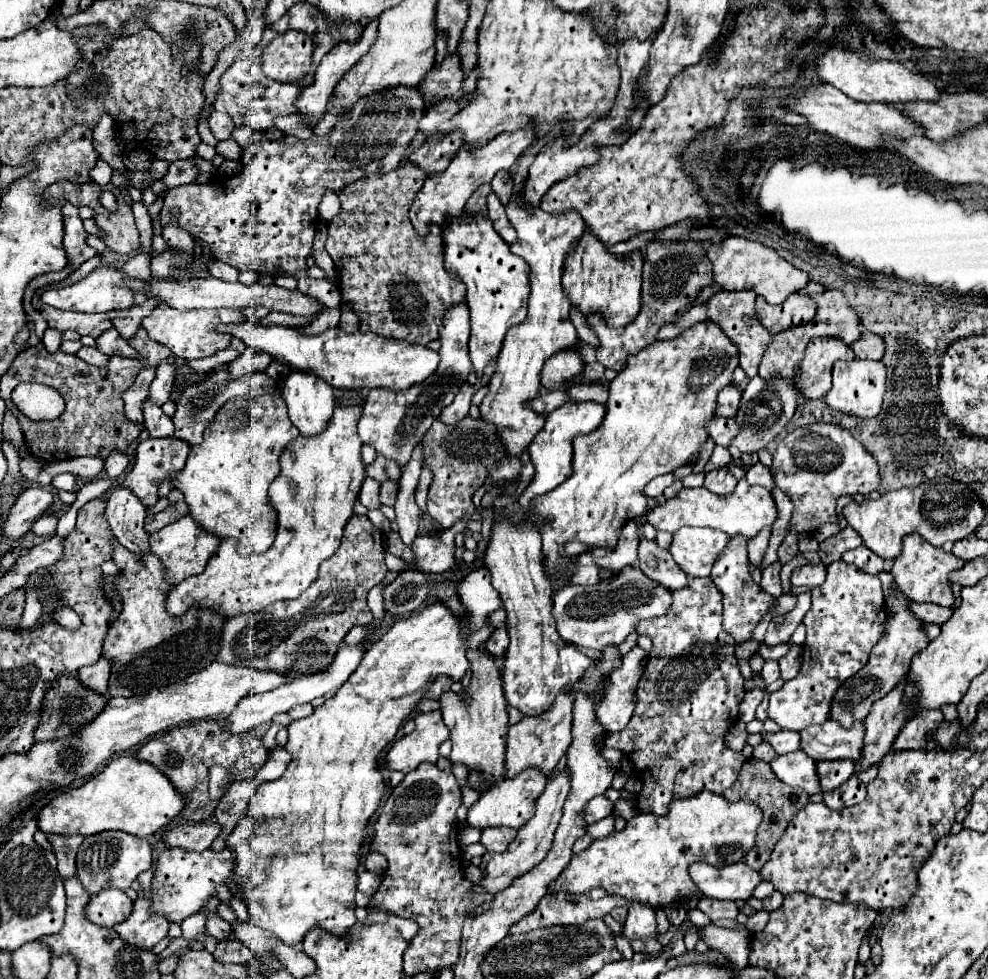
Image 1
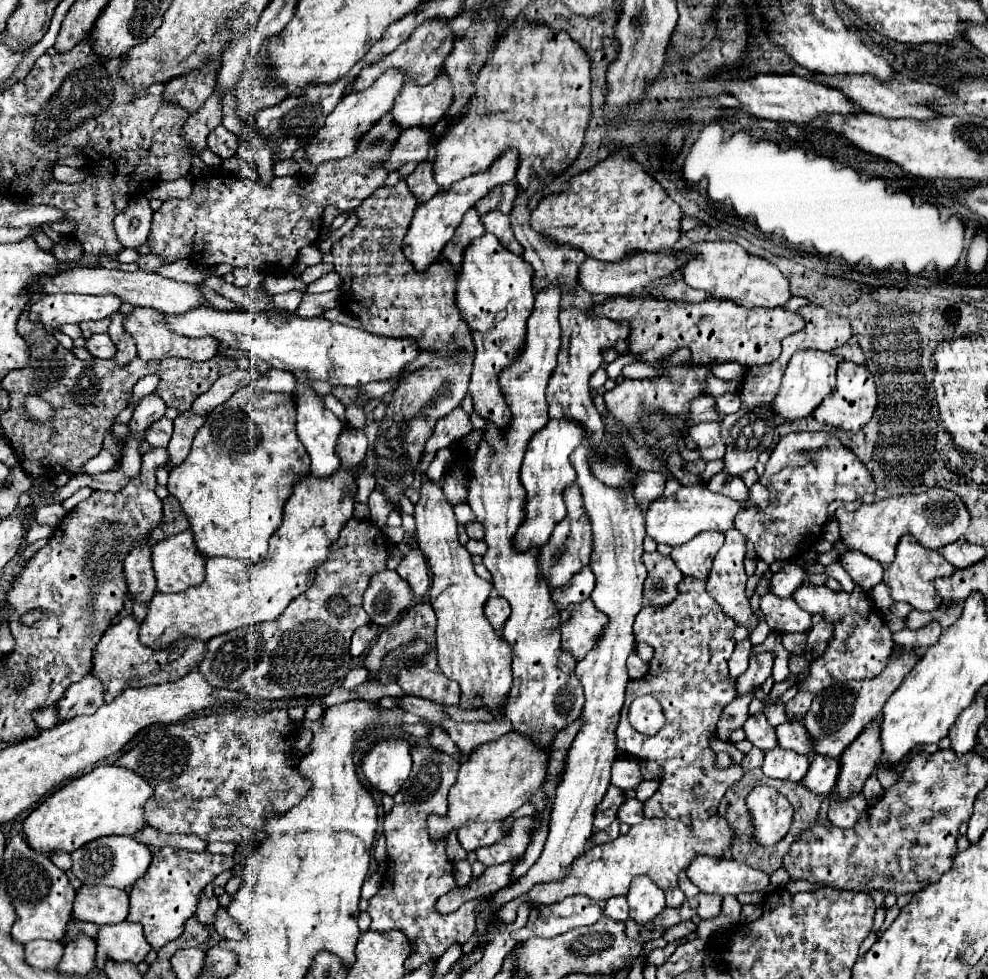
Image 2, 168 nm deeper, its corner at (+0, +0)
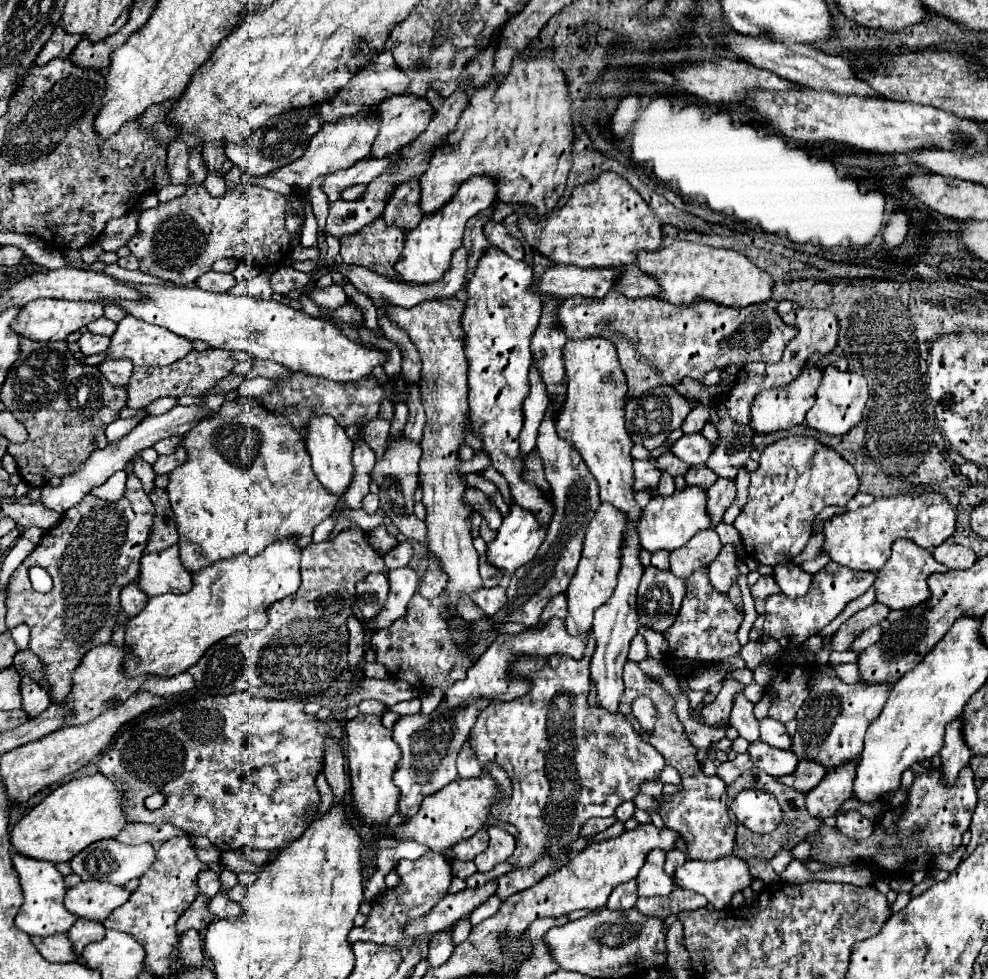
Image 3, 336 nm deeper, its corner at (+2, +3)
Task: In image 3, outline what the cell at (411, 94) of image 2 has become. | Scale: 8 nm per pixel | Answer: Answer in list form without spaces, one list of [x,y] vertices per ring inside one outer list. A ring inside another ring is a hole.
[[[398,94],[386,98],[378,106],[380,132],[372,144],[376,158],[388,156],[410,144],[420,132],[424,132],[434,118],[434,108],[426,98]]]

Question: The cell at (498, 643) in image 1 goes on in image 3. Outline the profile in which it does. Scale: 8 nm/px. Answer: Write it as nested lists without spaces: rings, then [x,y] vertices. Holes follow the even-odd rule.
[[[502,586],[496,588],[482,588],[474,592],[472,600],[484,610],[484,614],[496,614],[506,604],[506,590]]]

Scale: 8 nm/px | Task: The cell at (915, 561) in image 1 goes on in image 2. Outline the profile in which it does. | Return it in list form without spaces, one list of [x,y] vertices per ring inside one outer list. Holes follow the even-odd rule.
[[[904,535],[896,547],[894,563],[884,569],[884,583],[888,585],[890,597],[894,601],[904,601],[918,611],[934,611],[942,605],[942,597],[934,589],[934,579],[942,575],[952,575],[954,571],[956,569],[938,551],[924,549],[916,539]]]

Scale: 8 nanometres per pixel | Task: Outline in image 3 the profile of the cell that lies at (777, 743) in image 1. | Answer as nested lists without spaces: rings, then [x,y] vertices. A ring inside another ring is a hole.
[[[738,694],[738,700],[734,700],[734,708],[730,712],[730,726],[734,726],[748,742],[756,742],[760,738],[760,720],[754,716],[752,708],[754,704],[748,702],[744,694]]]

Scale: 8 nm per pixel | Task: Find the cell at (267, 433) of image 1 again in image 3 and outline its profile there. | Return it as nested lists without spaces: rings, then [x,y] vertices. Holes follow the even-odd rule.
[[[234,398],[234,400],[228,400],[222,404],[222,408],[212,416],[212,418],[202,418],[190,432],[186,432],[184,436],[184,448],[188,452],[188,458],[182,466],[178,466],[172,474],[170,474],[170,484],[168,484],[168,496],[170,496],[170,504],[172,504],[172,510],[176,514],[176,522],[178,522],[178,532],[180,532],[180,560],[182,564],[186,564],[186,568],[190,572],[198,572],[200,568],[204,566],[210,566],[218,560],[224,560],[224,558],[234,558],[234,556],[240,556],[240,554],[250,554],[250,556],[256,556],[262,552],[262,548],[266,548],[268,544],[272,544],[274,540],[280,540],[280,538],[286,538],[288,534],[298,534],[302,540],[308,538],[308,544],[312,542],[312,530],[316,524],[320,524],[324,518],[328,518],[338,502],[336,496],[328,494],[322,484],[316,480],[312,468],[310,468],[310,456],[306,452],[306,446],[304,446],[304,440],[302,436],[298,434],[298,430],[290,424],[290,420],[284,416],[284,414],[278,414],[278,412],[270,412],[268,408],[264,408],[256,398]]]

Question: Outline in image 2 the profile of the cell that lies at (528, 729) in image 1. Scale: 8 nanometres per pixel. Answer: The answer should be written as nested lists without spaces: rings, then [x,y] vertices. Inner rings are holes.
[[[506,733],[492,743],[478,747],[468,761],[460,765],[458,779],[448,795],[448,813],[428,817],[430,839],[446,839],[452,831],[474,821],[502,821],[522,807],[530,795],[544,783],[548,769],[548,751],[518,733]]]

